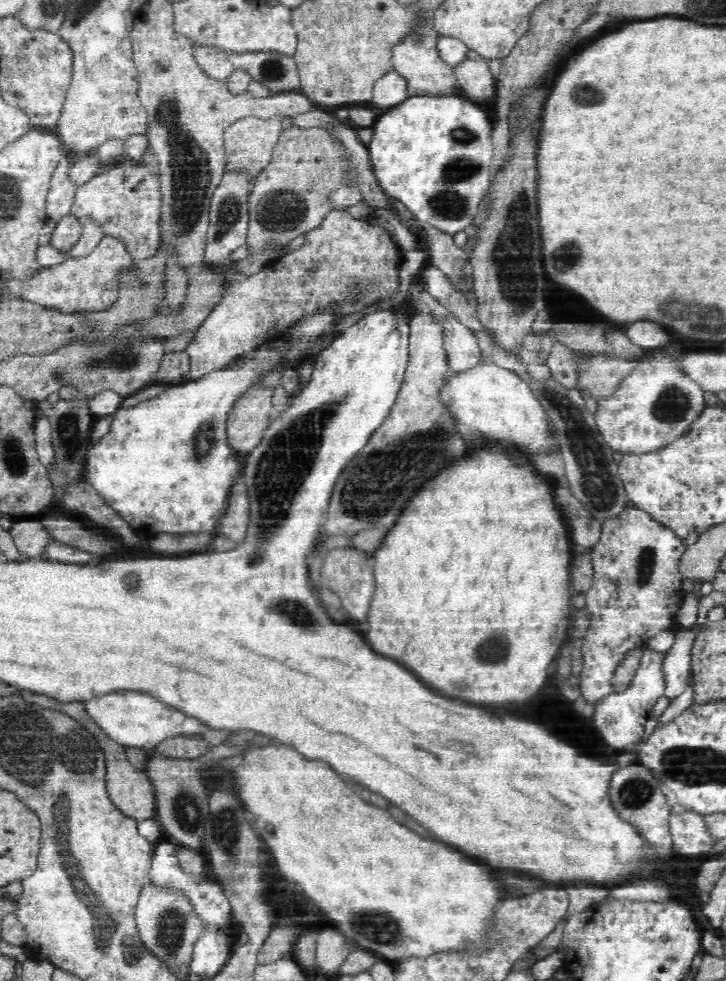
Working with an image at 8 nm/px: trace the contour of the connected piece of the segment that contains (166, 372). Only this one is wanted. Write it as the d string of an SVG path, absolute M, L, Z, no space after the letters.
M186 351L163 355L158 370L154 372L149 385L163 384L171 386L172 384L183 384L197 380L189 376L190 369L191 358L186 354Z

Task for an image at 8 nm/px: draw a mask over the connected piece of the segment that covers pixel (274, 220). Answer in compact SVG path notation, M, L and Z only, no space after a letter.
M294 124L284 128L272 162L256 178L248 194L247 245L255 252L262 252L314 230L322 218L335 209L328 194L342 187L340 158L339 148L324 129L300 128Z

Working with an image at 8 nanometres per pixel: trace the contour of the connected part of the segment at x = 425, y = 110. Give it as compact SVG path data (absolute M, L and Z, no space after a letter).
M454 93L409 96L376 121L373 137L367 144L372 170L389 203L400 202L412 212L414 221L448 236L472 231L492 182L493 113L486 106L478 108L476 104Z

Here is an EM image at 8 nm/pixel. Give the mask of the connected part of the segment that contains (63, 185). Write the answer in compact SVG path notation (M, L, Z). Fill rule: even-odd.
M64 157L59 162L49 182L44 208L47 220L55 223L63 216L71 213L71 208L75 201L76 187L72 187L72 183L68 179L69 167L71 165L72 162Z

